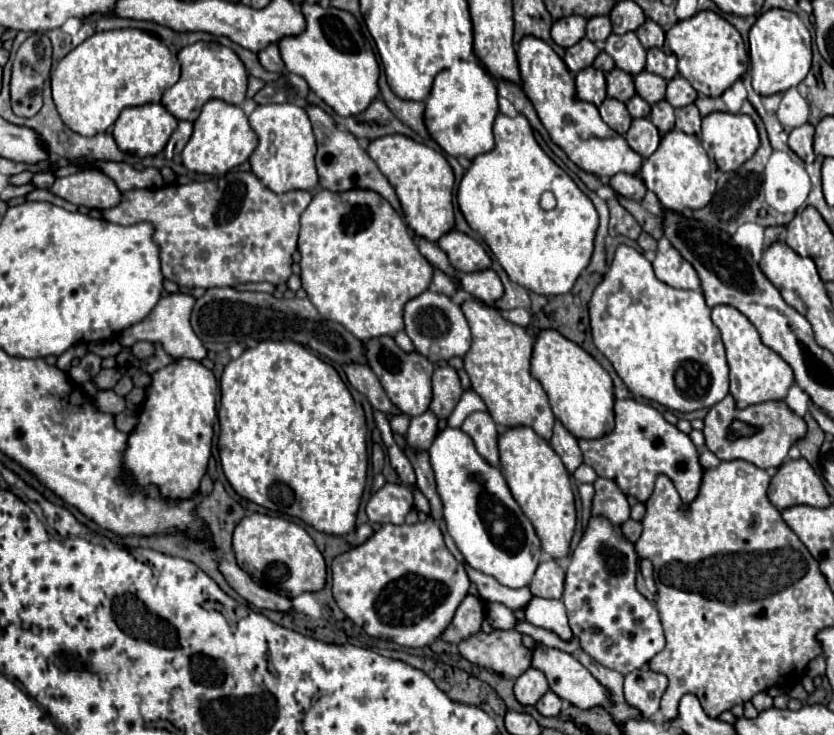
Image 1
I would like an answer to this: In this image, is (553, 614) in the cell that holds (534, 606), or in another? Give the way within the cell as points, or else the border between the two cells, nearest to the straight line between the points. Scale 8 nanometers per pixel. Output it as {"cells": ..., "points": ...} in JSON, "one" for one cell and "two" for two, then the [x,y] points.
{"cells":"one","points":[[544,605]]}

